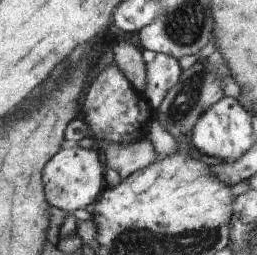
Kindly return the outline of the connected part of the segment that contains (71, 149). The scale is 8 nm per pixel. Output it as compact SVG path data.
M66 144L46 164L43 171L48 201L51 205L65 209L70 214L76 209L86 209L88 205L96 203L106 188L105 170L103 153L96 146L85 149L80 145Z

